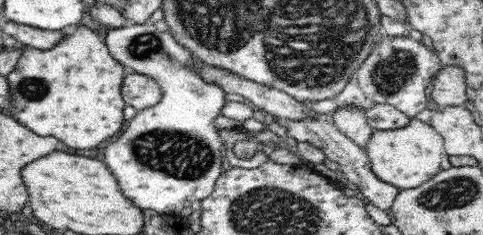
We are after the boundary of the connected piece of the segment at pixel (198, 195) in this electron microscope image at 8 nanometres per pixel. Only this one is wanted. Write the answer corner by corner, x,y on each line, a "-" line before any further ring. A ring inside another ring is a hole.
152,22
108,29
104,45
116,62
154,78
163,90
156,106
129,120
116,142
106,146
104,160
134,204
178,216
184,208
208,198
226,169
223,142
212,125
220,114
225,92
204,82
193,71
199,60
169,30
162,32
-
138,154
148,158
138,158

